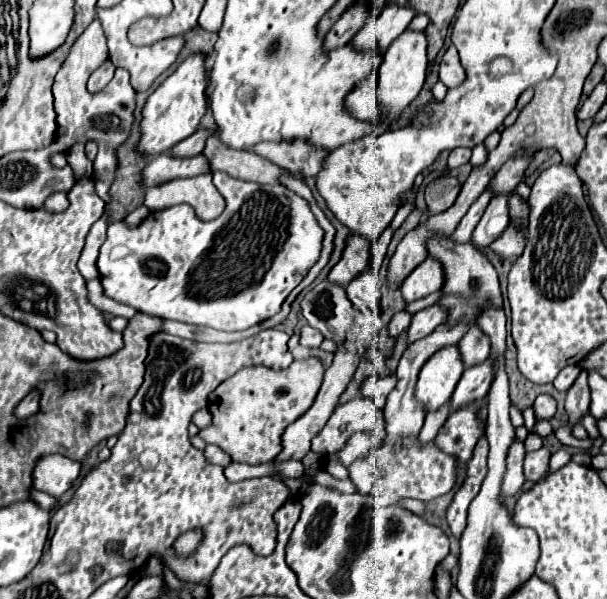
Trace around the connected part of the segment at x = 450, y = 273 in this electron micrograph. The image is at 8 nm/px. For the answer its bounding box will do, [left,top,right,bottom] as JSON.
[427,236,501,324]

